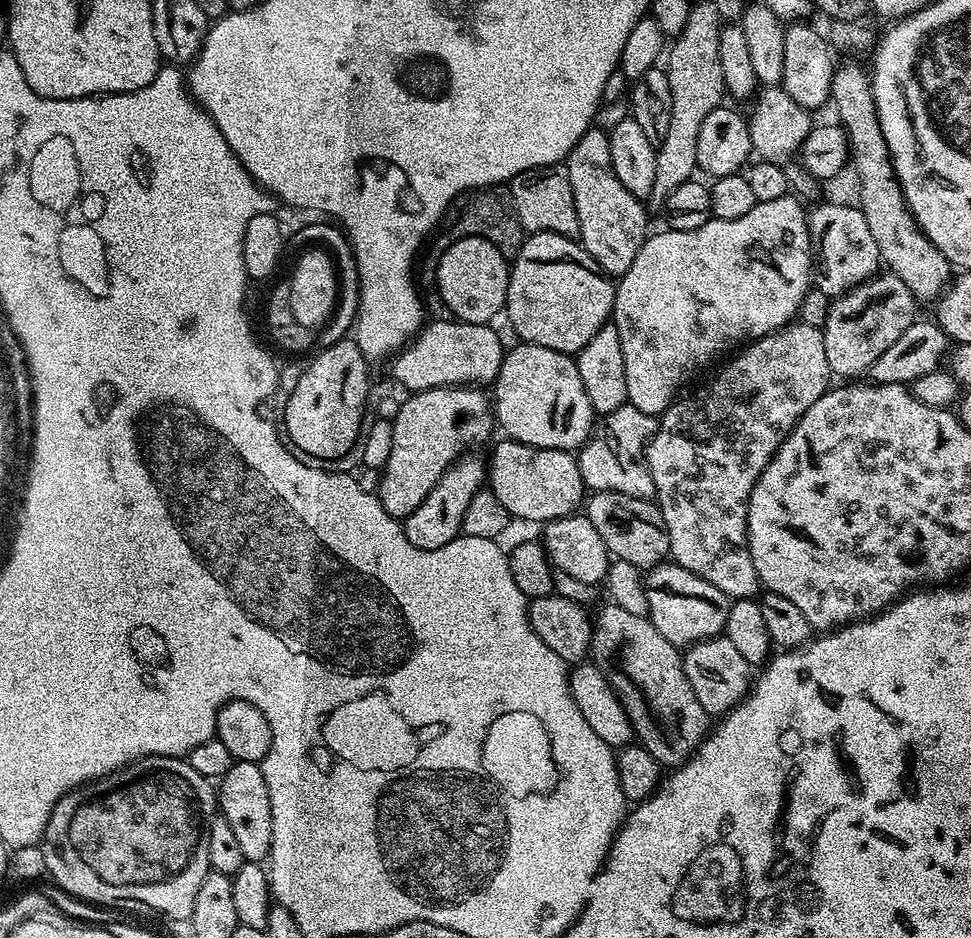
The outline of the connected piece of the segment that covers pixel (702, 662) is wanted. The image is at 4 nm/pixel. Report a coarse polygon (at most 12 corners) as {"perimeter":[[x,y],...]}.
{"perimeter":[[724,634],[683,653],[690,690],[709,717],[753,687],[753,665]]}

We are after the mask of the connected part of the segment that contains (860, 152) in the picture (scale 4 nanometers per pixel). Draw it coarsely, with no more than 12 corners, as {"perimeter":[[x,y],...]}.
{"perimeter":[[878,117],[850,122],[858,206],[891,275],[935,301],[954,265],[904,201]]}

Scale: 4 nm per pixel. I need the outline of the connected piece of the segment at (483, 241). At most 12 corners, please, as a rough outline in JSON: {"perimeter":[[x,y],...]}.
{"perimeter":[[461,236],[436,284],[455,319],[492,324],[509,261],[487,236]]}

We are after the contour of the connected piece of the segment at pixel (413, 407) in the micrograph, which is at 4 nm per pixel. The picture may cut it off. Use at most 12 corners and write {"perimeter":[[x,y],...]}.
{"perimeter":[[476,386],[409,395],[378,499],[408,516],[494,429]]}

